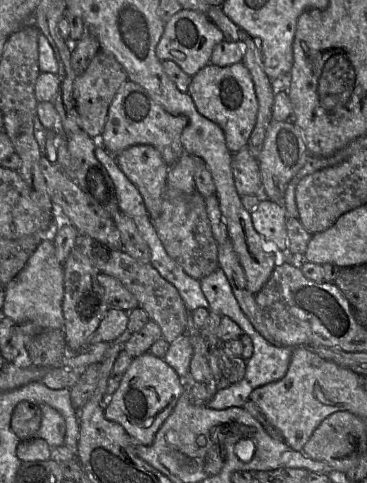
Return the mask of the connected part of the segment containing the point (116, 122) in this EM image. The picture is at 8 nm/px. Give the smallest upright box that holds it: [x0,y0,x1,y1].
[99,82,187,166]

